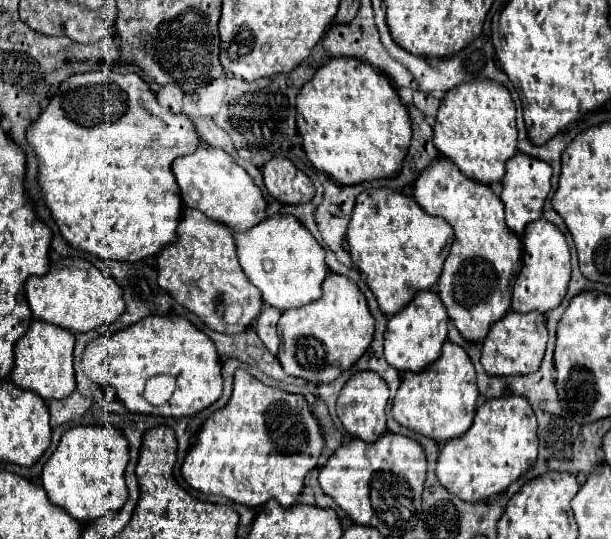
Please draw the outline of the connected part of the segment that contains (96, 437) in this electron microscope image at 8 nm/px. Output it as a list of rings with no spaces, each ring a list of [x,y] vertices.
[[[73,426],[69,428],[57,446],[57,450],[51,454],[51,458],[43,466],[41,482],[43,488],[49,496],[49,500],[55,506],[61,506],[69,516],[87,522],[87,520],[97,520],[103,516],[109,516],[113,512],[119,512],[121,506],[127,500],[127,486],[125,486],[125,466],[129,462],[129,442],[127,438],[111,428],[111,426]]]

